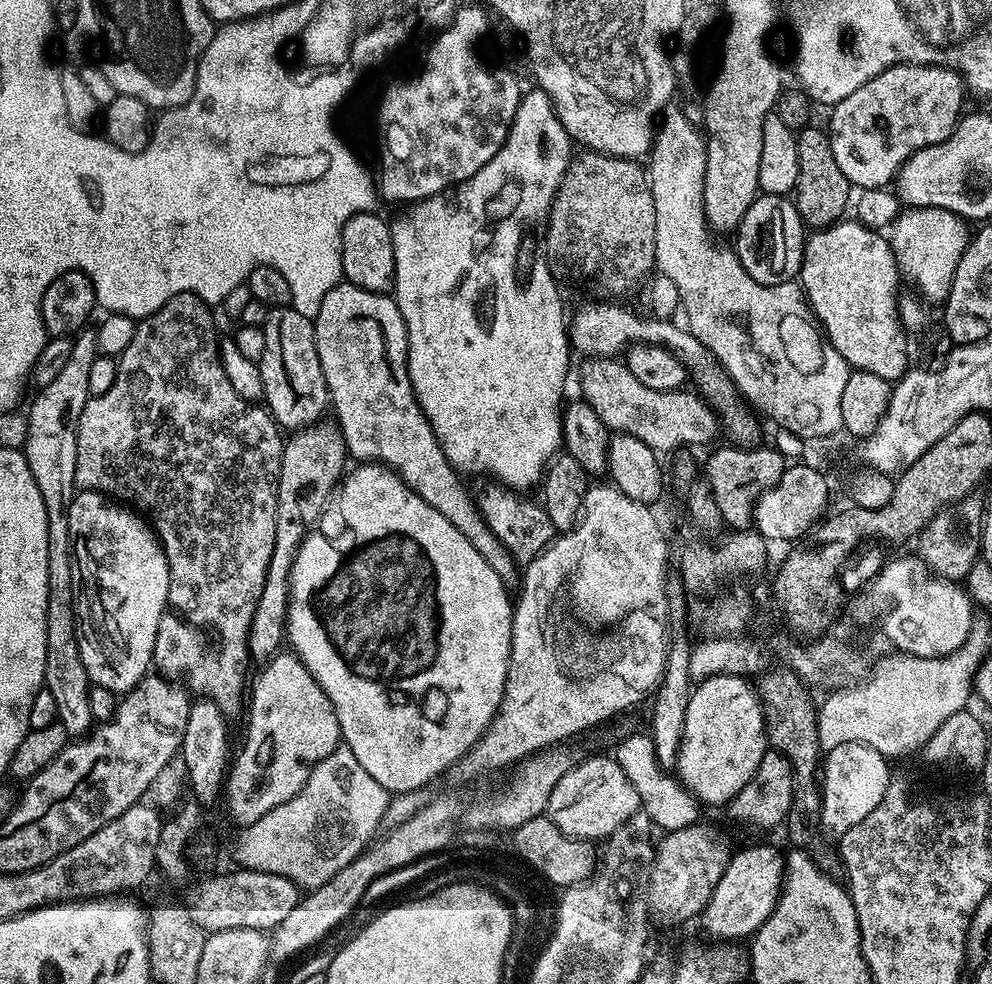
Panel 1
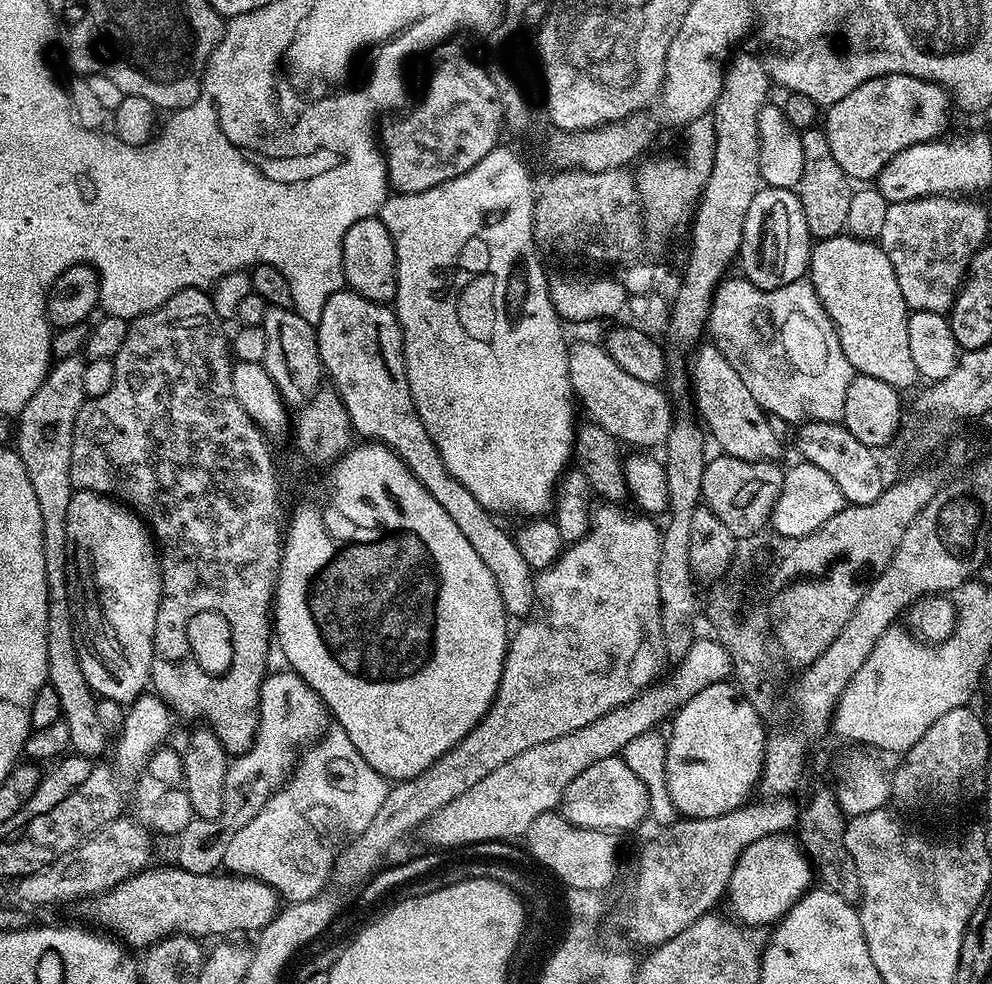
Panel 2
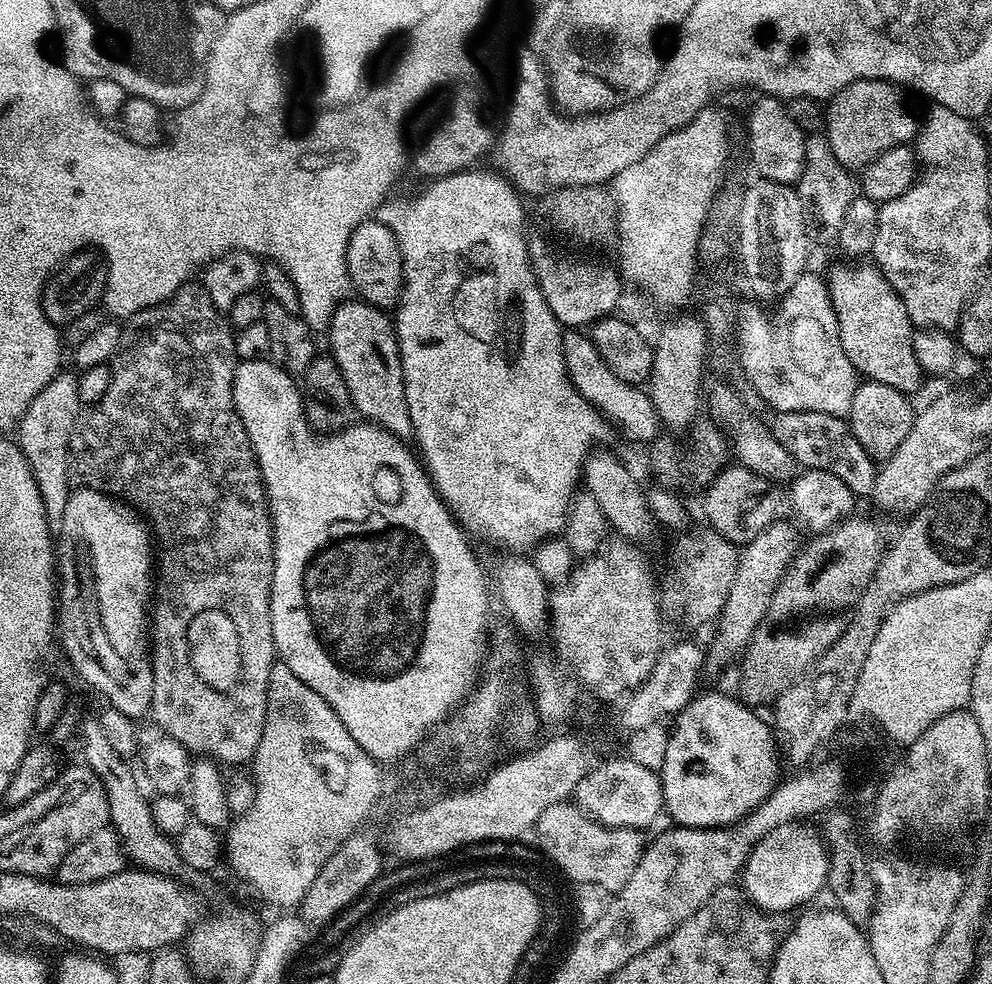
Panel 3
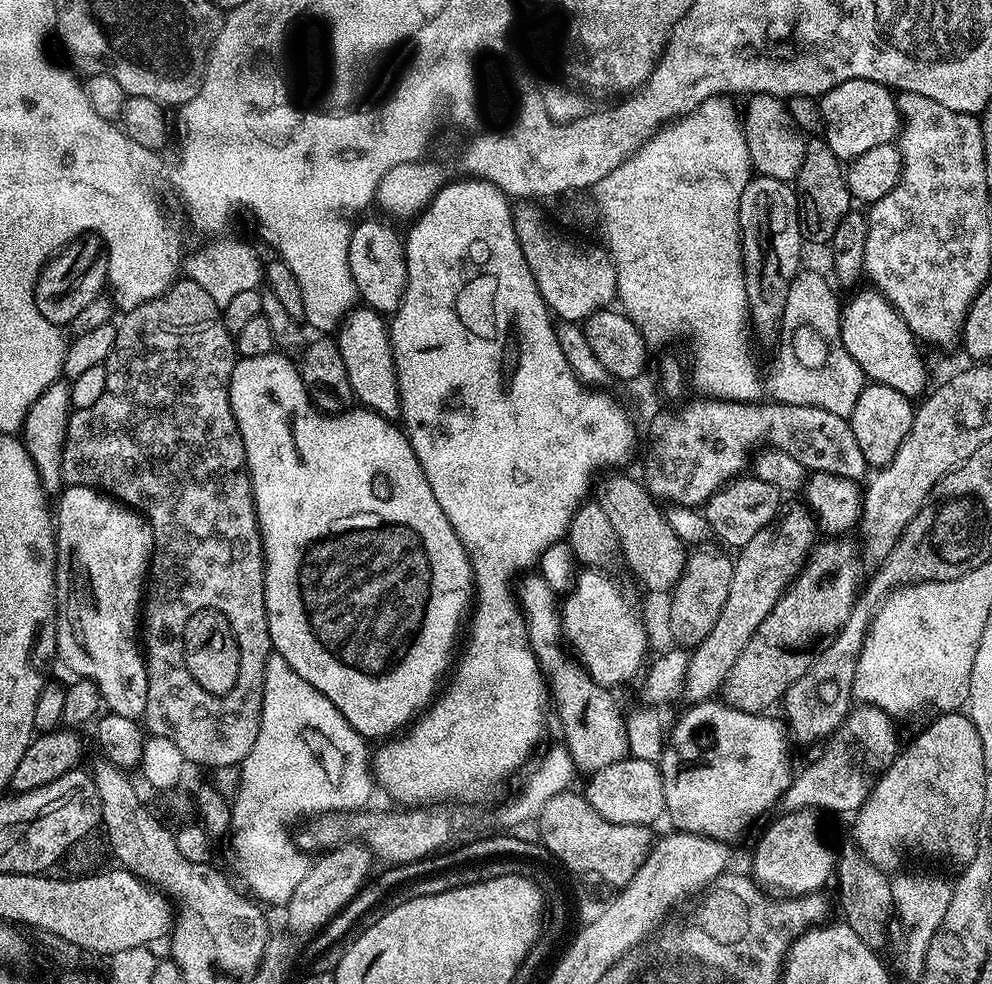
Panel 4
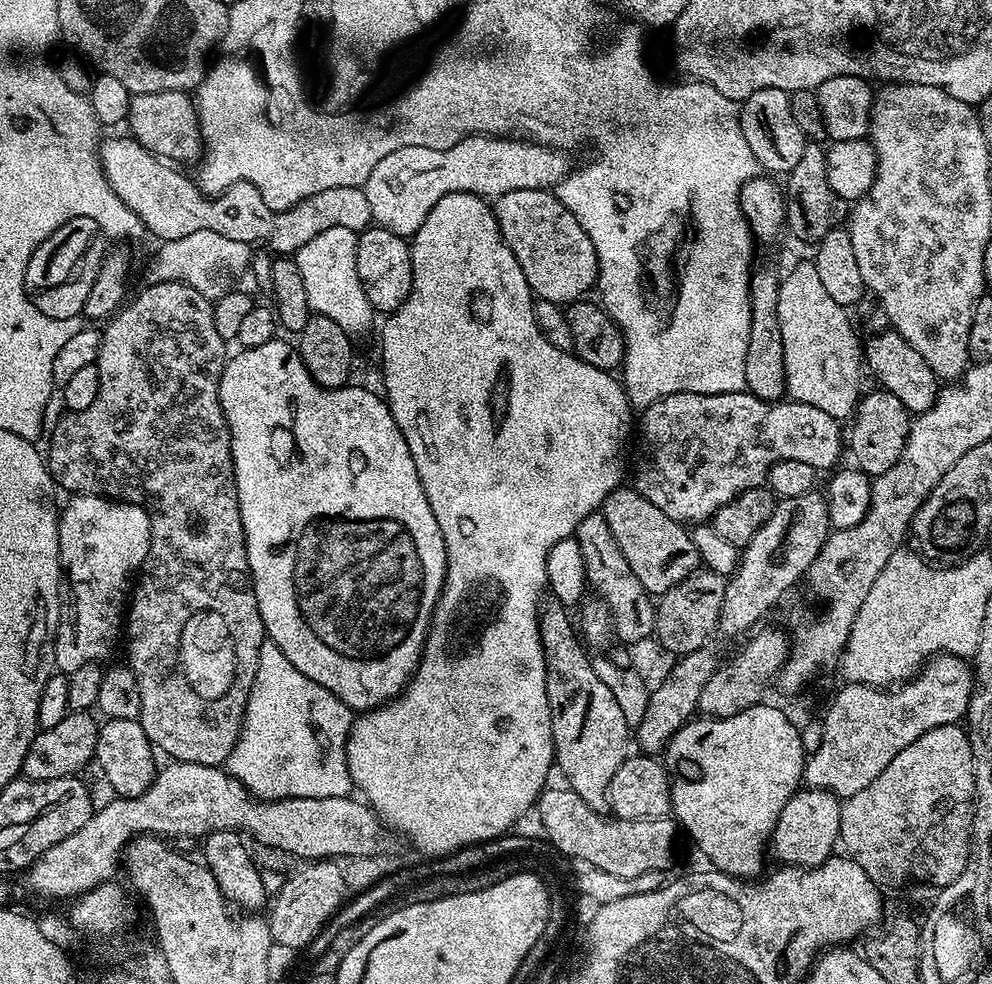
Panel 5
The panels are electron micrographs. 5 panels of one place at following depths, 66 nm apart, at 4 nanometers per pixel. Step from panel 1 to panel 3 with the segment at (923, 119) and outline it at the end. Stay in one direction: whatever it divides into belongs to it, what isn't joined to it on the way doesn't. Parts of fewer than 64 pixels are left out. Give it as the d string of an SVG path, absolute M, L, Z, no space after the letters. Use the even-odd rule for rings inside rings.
M856 80L827 101L823 131L830 142L830 150L834 150L834 158L838 158L845 168L863 169L887 148L907 145L915 137L917 117L912 117L899 94L897 85L887 80Z

